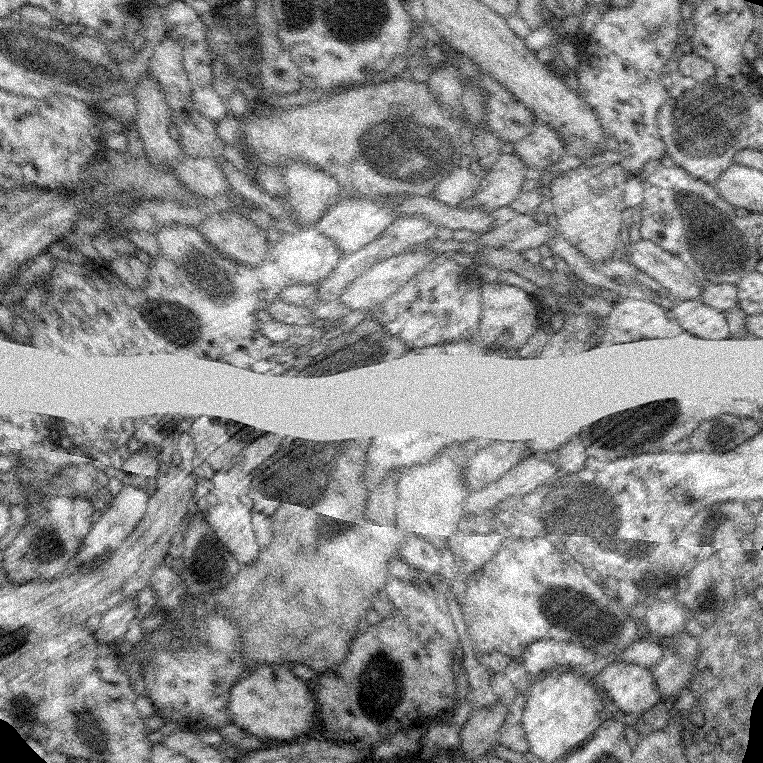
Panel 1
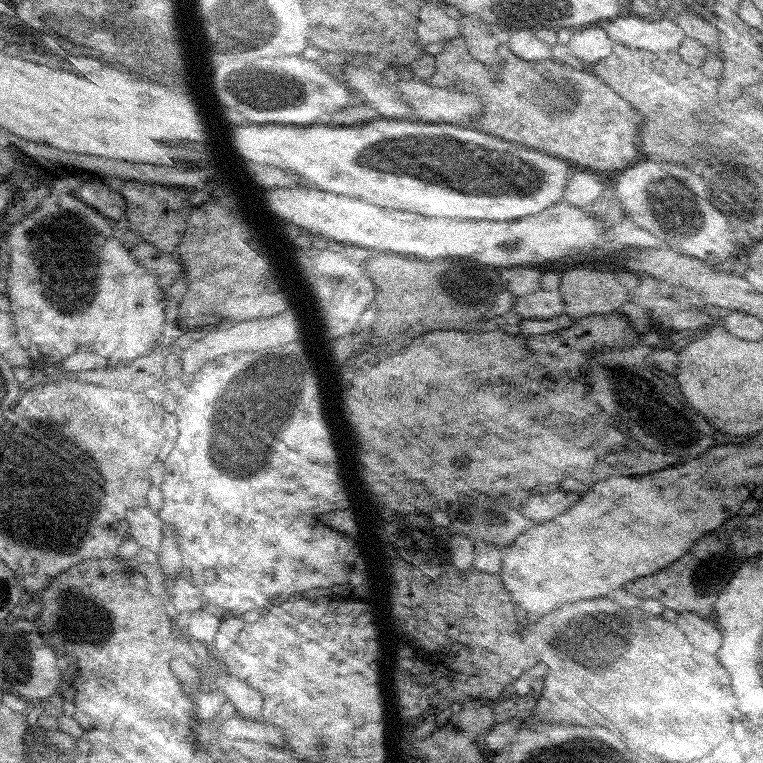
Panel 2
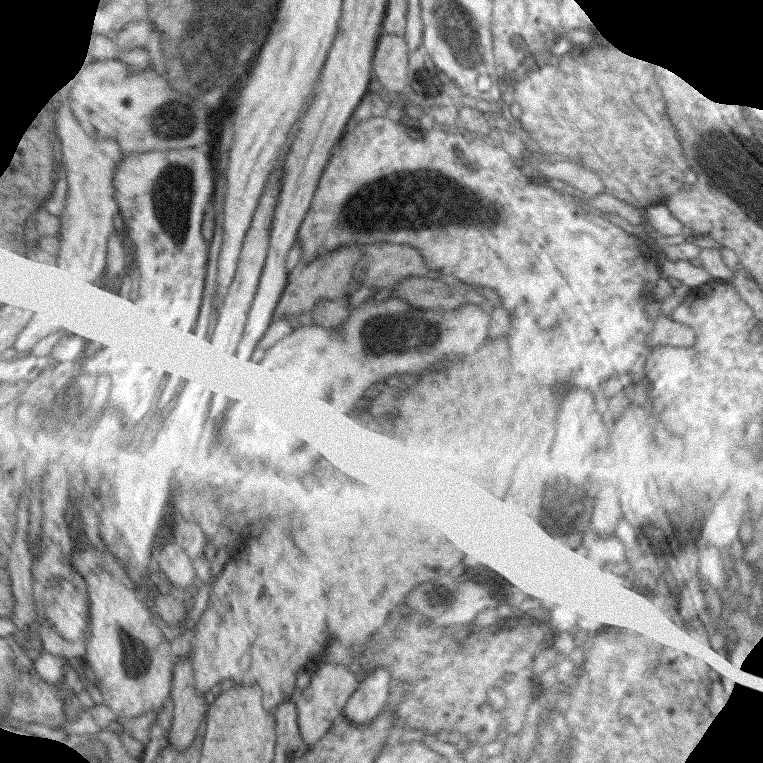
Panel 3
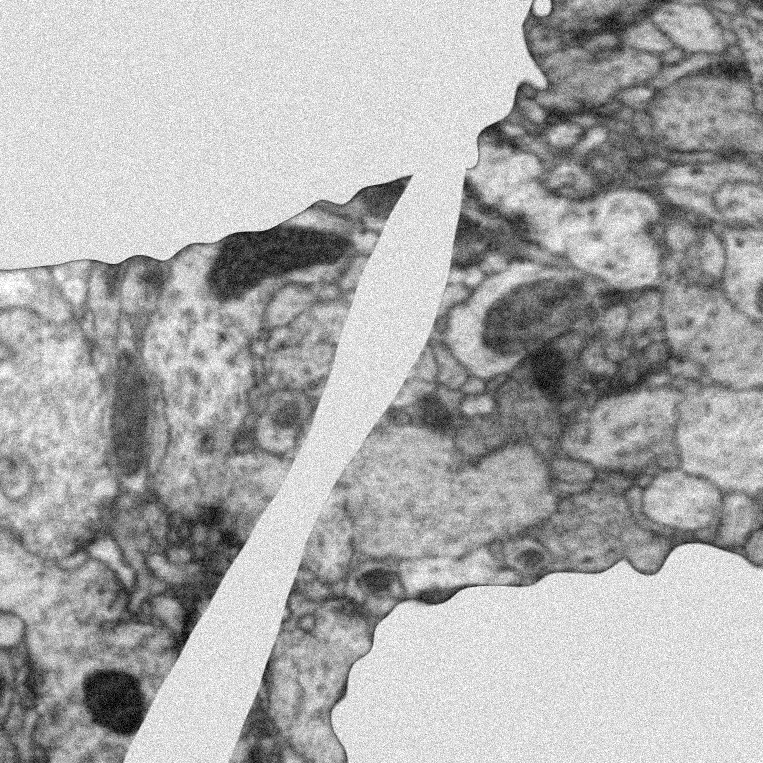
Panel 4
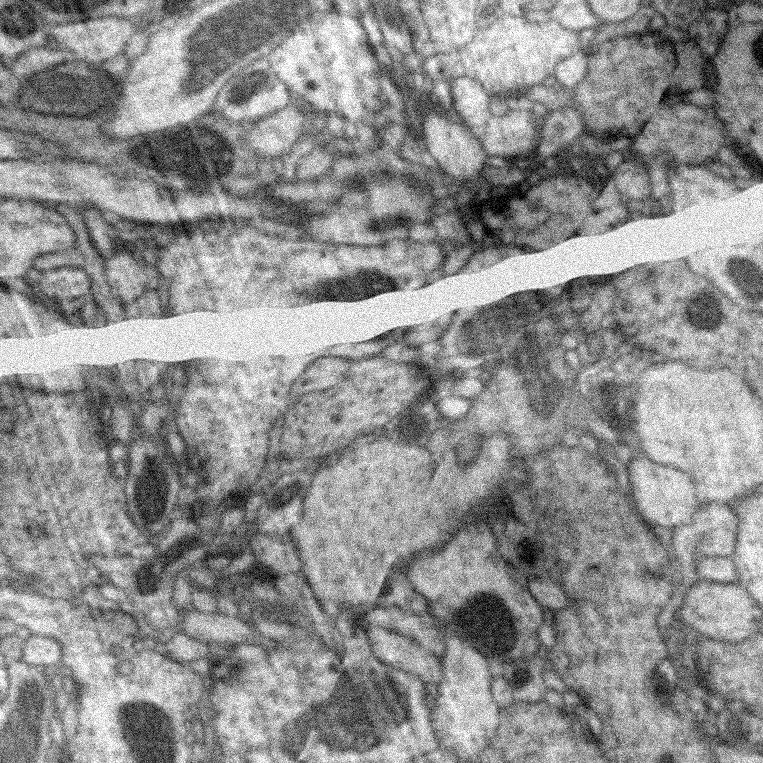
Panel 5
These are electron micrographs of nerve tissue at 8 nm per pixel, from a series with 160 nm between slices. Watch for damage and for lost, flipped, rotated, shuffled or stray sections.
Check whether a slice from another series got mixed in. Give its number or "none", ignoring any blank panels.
1

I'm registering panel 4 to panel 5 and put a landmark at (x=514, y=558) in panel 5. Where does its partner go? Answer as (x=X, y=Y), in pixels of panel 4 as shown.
(x=514, y=569)

